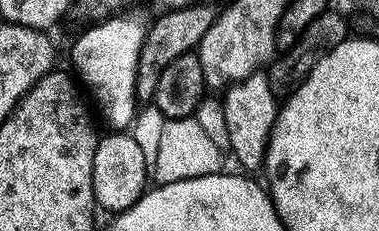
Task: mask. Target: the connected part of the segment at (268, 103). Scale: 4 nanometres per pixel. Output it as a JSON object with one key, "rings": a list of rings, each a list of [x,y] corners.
{"rings":[[[265,74],[250,75],[241,83],[232,83],[225,88],[222,99],[222,123],[226,126],[226,139],[230,142],[230,151],[238,158],[239,168],[254,173],[266,162],[266,146],[274,122],[278,119],[279,96],[272,93],[269,78]]]}

